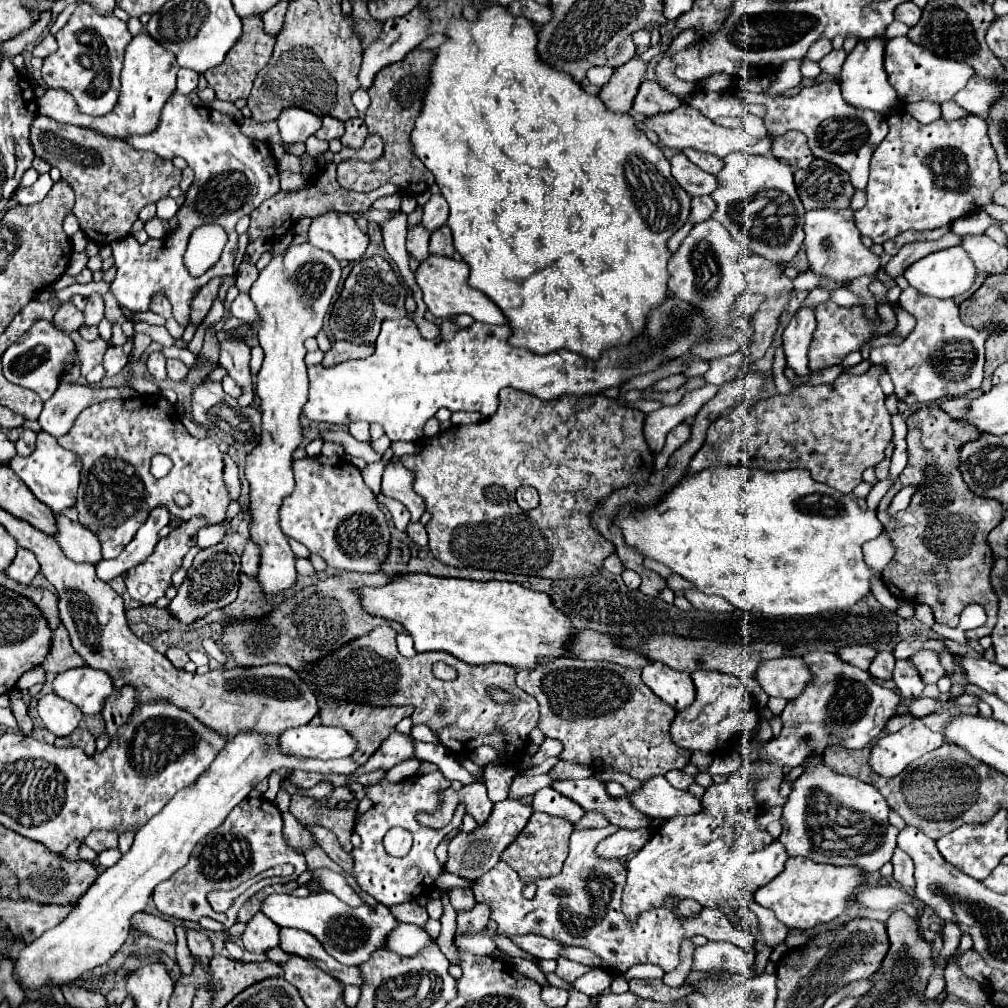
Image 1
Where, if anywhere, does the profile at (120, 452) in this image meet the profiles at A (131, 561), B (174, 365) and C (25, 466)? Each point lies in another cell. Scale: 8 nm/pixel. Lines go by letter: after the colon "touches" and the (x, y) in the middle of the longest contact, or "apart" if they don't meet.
A: touches (137, 530)
B: apart
C: touches (80, 468)

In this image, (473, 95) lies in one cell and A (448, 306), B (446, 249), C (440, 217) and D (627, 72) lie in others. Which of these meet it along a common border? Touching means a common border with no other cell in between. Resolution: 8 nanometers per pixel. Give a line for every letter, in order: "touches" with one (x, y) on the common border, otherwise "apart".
A: touches (483, 292)
B: touches (451, 236)
C: touches (447, 204)
D: touches (608, 108)

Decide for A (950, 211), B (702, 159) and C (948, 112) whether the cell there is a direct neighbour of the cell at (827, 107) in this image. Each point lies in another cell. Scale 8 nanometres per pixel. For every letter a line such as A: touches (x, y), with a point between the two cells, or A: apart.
A: touches (875, 149)
B: apart
C: apart

